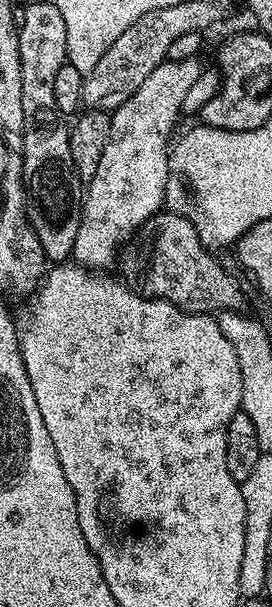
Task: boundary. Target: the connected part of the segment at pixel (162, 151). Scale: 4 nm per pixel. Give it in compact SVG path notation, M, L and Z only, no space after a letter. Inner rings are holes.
M198 59L169 60L157 66L141 86L137 86L137 94L133 94L120 108L110 113L111 129L109 142L105 142L105 150L101 153L101 163L97 166L97 174L86 181L83 198L83 213L77 230L75 245L71 251L74 263L81 268L107 270L115 260L119 247L143 227L143 223L156 216L164 207L163 195L167 192L167 172L169 173L169 145L172 143L171 127L178 122L183 112L185 94L189 94L193 82L197 82L201 65Z

